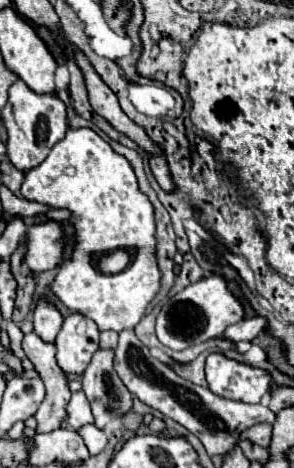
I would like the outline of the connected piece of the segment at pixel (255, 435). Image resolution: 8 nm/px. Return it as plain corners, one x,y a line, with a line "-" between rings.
264,422
264,424
254,424
254,426
246,428
240,434
240,440
250,440
252,444
258,444
258,446
268,446
270,436
272,436
272,426

